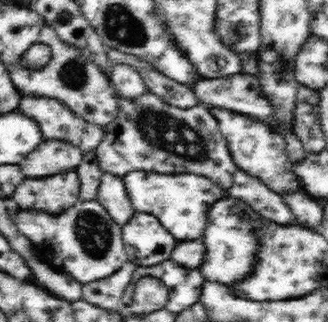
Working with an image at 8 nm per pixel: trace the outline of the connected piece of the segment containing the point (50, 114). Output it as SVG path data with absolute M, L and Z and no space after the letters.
M21 94L17 109L38 122L45 140L70 142L81 152L96 150L105 134L104 127L89 124L53 98Z

